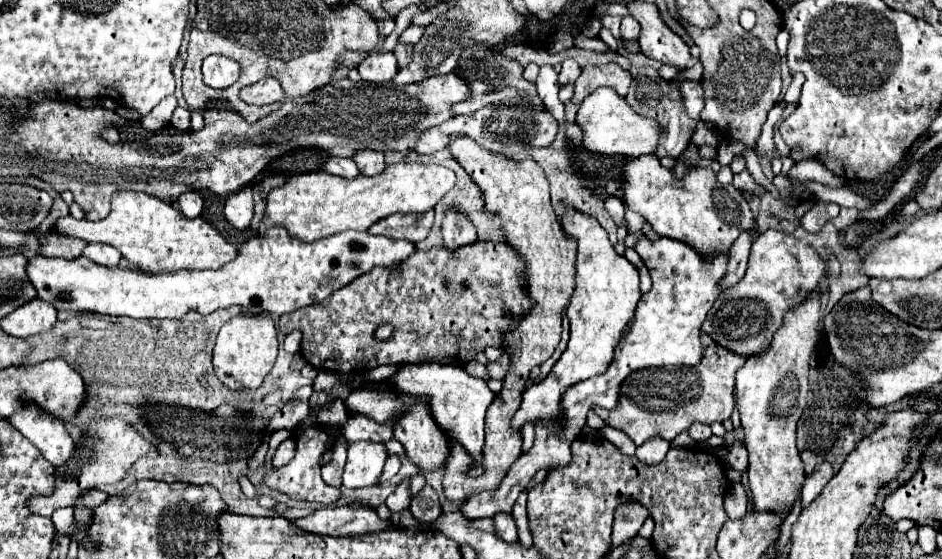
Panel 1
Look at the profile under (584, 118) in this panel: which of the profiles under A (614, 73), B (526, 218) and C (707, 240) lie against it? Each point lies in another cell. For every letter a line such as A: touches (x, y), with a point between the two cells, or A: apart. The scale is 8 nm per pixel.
A: touches (606, 87)
B: apart
C: touches (639, 157)

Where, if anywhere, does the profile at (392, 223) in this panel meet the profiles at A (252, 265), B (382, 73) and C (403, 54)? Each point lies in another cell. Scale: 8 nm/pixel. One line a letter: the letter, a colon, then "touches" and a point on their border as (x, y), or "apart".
A: touches (390, 238)
B: apart
C: apart

